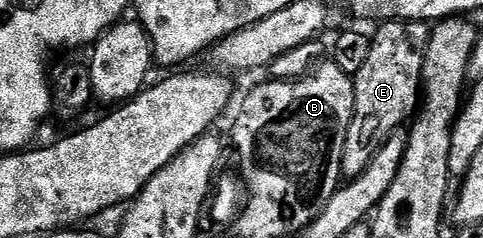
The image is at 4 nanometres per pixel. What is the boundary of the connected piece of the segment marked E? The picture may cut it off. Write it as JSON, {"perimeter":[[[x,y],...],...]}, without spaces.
{"perimeter":[[[385,20],[376,28],[379,29],[371,36],[369,58],[353,78],[353,118],[345,134],[345,146],[341,146],[344,181],[357,179],[373,162],[379,147],[400,131],[399,124],[406,125],[416,115],[421,104],[423,53],[431,28],[422,20]]]}

